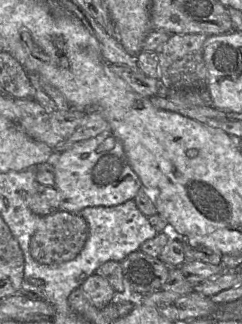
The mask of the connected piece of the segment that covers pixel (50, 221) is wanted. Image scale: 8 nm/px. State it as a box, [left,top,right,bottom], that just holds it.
[30,210,89,265]

